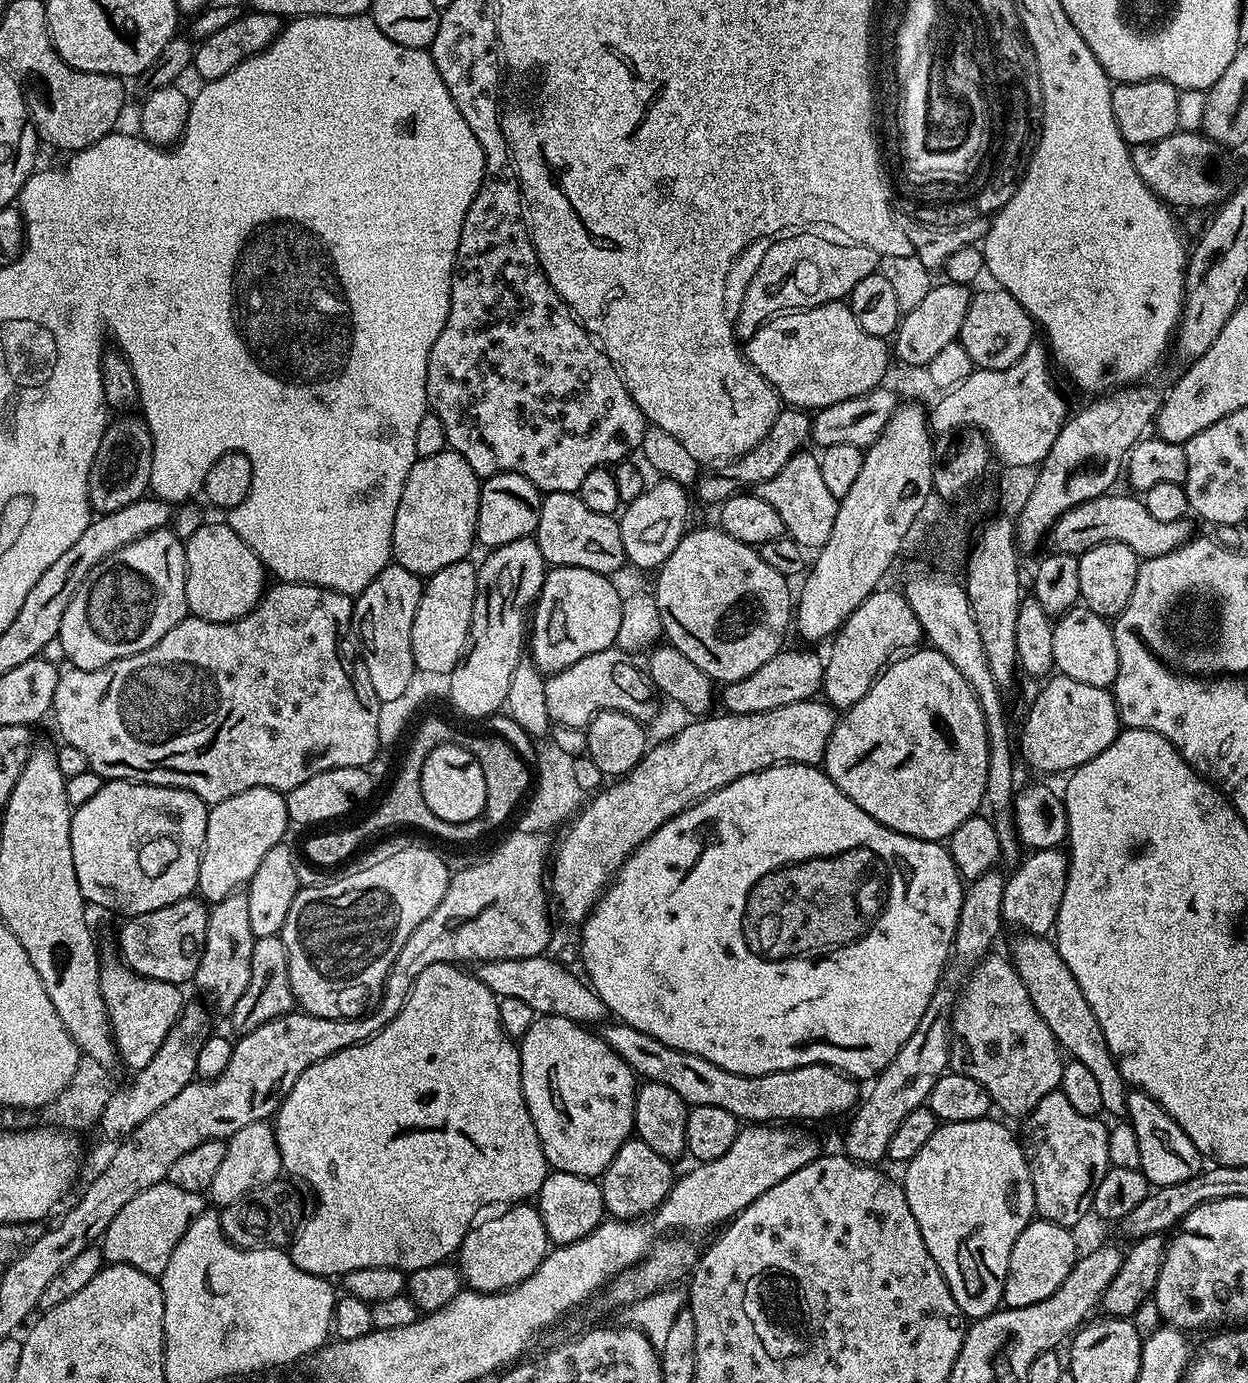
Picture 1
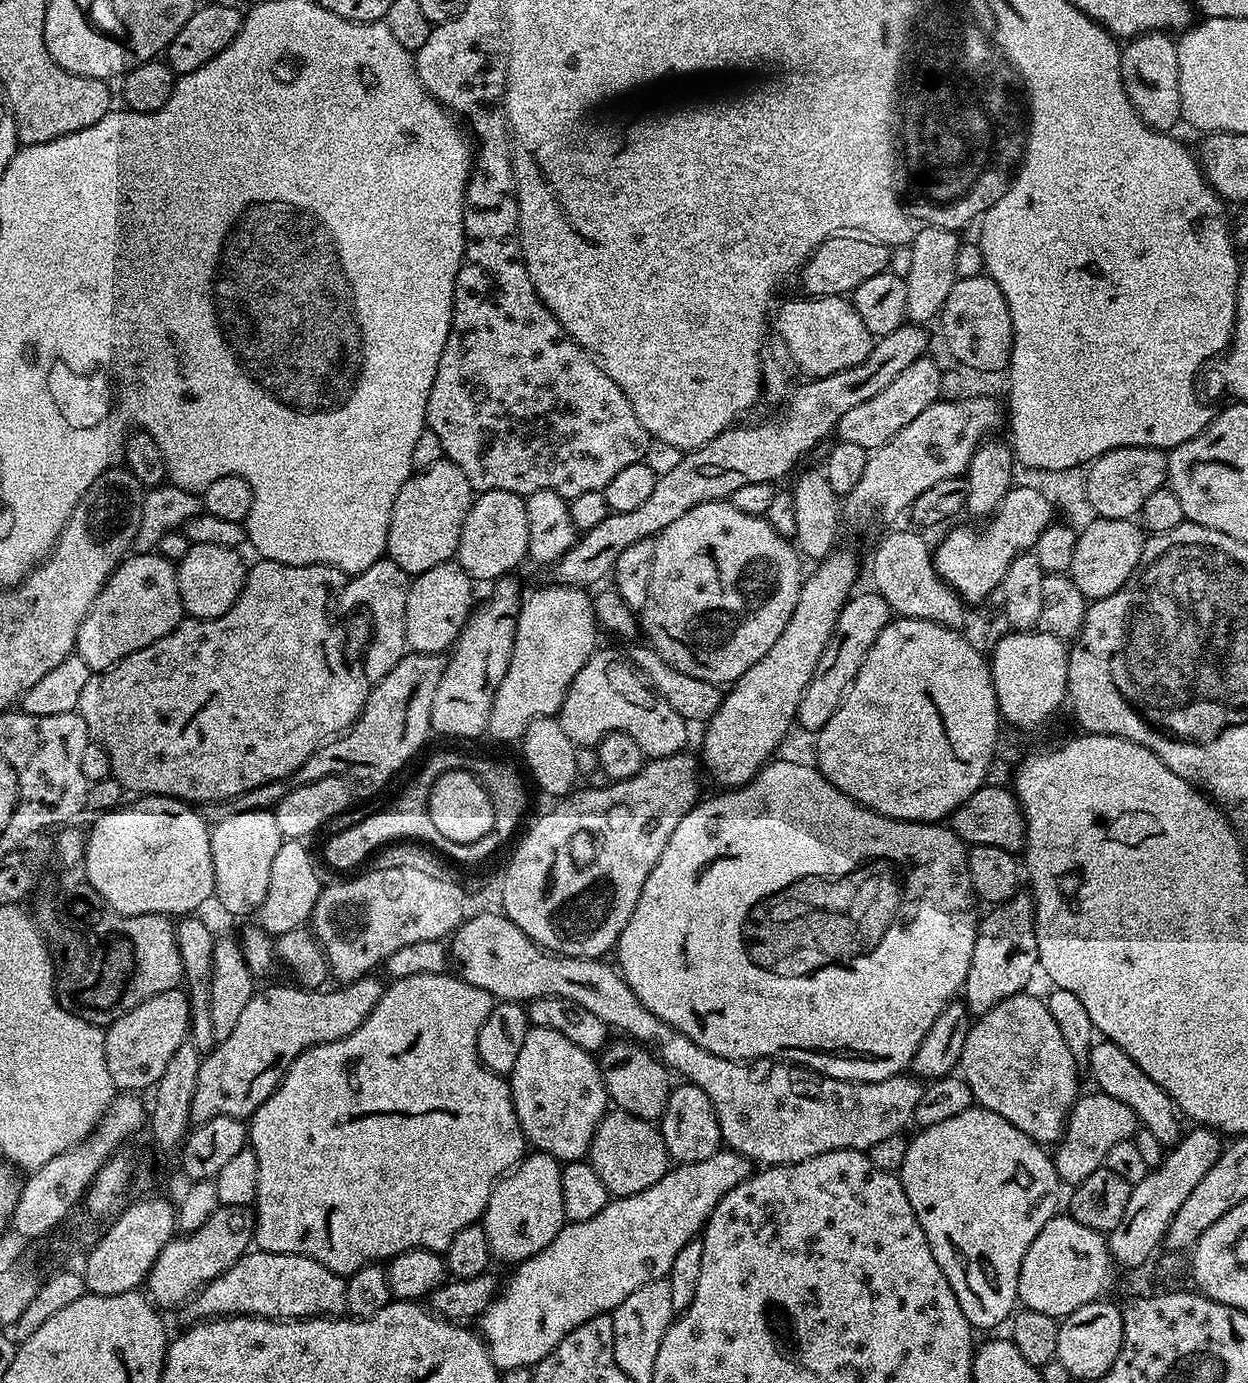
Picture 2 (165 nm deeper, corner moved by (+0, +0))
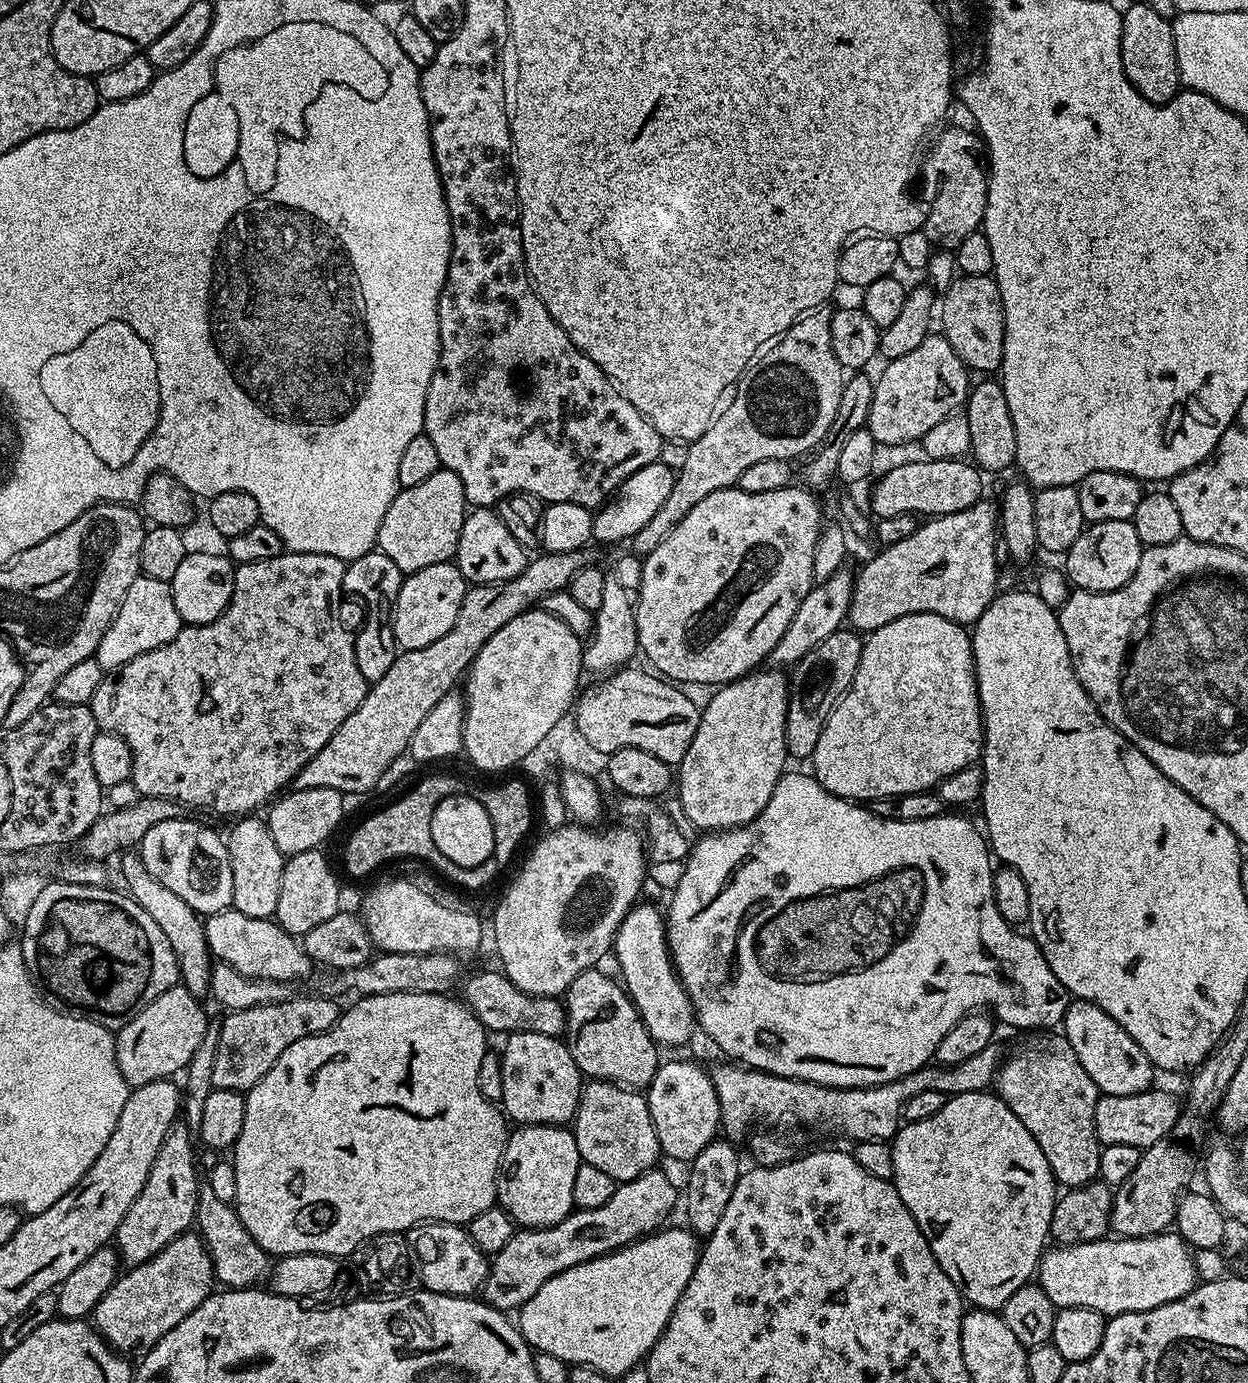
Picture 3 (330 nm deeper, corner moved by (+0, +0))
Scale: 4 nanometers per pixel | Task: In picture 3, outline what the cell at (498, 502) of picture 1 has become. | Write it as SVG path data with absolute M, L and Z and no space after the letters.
M472 508L464 518L454 563L460 567L460 572L469 585L500 584L503 580L509 580L524 572L524 567L528 565L530 559L529 553L524 552L527 552L525 545L520 544L518 538L514 538L514 534L510 534L510 530L506 530L506 522L502 522L499 511L492 508Z

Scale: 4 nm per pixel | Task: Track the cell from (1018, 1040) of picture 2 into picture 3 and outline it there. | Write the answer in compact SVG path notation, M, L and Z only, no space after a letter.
M1063 1035L1040 1036L1029 1048L1018 1049L1009 1060L1007 1057L996 1074L994 1088L1006 1102L1006 1106L1010 1106L1014 1114L1018 1114L1018 1122L1022 1122L1022 1126L1026 1126L1026 1130L1034 1134L1034 1142L1042 1146L1042 1154L1046 1154L1046 1162L1050 1162L1050 1170L1057 1185L1065 1189L1080 1188L1099 1177L1102 1145L1096 1137L1094 1106L1098 1106L1102 1093L1094 1078L1090 1078L1090 1074L1082 1070L1070 1042Z

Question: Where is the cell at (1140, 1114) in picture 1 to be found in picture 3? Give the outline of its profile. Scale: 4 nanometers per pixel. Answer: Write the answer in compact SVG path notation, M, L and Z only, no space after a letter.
M1073 999L1069 1003L1062 1021L1062 1035L1070 1042L1082 1070L1094 1078L1098 1090L1105 1096L1121 1096L1122 1094L1138 1094L1149 1091L1153 1087L1152 1059L1144 1053L1142 1046L1106 1014L1106 1010L1094 1006L1094 1002Z

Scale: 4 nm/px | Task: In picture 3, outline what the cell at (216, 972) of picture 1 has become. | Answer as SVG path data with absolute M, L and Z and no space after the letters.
M180 1120L163 1139L142 1194L131 1204L114 1237L114 1248L125 1265L141 1264L154 1258L154 1254L184 1233L180 1224L190 1228L195 1223L200 1178L196 1176L192 1141L194 1144L189 1129Z

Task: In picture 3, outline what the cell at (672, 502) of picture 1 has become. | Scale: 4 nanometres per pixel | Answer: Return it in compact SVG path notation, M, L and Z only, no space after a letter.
M625 554L612 565L604 568L606 582L602 585L602 606L594 613L594 631L584 650L584 672L593 672L596 678L603 678L627 665L632 655L637 655L638 626L636 625L636 607L640 601L642 586L641 557Z

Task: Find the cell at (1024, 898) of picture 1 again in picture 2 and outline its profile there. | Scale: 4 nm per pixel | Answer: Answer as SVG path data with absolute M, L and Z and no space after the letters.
M1018 890L1009 900L989 907L987 911L985 916L979 917L976 925L974 954L970 954L970 970L966 974L962 989L962 999L967 1004L969 1013L976 1018L998 1006L998 1002L1021 995L1027 989L1024 987L1032 980L1032 971L1037 971L1040 962L1036 937L1036 904L1027 891Z

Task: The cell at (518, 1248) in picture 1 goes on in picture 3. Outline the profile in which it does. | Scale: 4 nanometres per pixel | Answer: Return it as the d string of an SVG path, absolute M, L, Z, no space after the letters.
M525 1124L517 1127L509 1135L508 1145L504 1147L504 1160L500 1163L500 1175L496 1177L496 1199L499 1207L507 1210L520 1228L549 1228L558 1222L562 1222L574 1210L574 1177L578 1175L578 1166L581 1162L580 1155L578 1154L576 1133L571 1127L554 1124Z

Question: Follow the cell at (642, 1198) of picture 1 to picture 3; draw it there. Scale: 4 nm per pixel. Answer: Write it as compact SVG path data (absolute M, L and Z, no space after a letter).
M589 1079L583 1085L580 1093L580 1105L574 1121L574 1131L581 1161L590 1166L598 1166L598 1170L610 1174L610 1178L614 1178L617 1182L633 1180L642 1174L653 1171L657 1167L656 1159L661 1159L662 1156L658 1134L654 1130L650 1118L650 1106L647 1099L639 1091L622 1088L608 1080Z

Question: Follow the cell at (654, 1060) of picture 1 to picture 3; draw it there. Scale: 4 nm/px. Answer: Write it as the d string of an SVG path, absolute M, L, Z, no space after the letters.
M495 971L476 972L468 981L466 981L467 979L463 981L465 984L462 999L489 1033L529 1032L557 1038L565 1035L568 1027L568 1010L563 999L526 994L522 990L518 990L518 986L514 986L514 982L510 982L510 978L504 975L503 971Z

